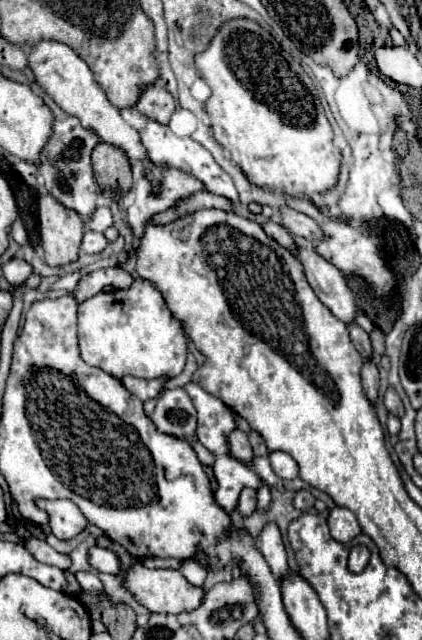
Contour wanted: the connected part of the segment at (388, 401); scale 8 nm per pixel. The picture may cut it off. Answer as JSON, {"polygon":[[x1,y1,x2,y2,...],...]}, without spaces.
{"polygon":[[387,388,385,390,385,396,383,396,383,404,385,404,385,408,391,412,391,414,395,414,395,416,399,416,401,418,401,412,403,412,403,404,401,404,401,398,397,396,397,392,395,392,395,388]]}

